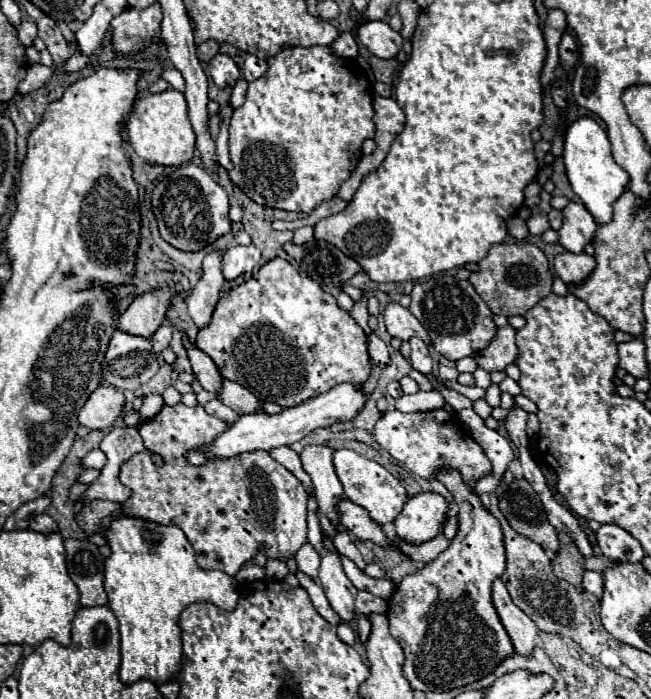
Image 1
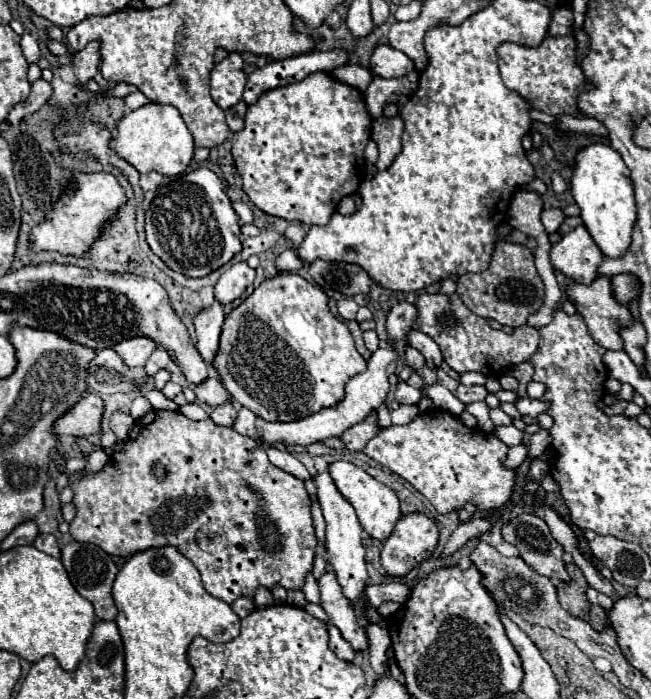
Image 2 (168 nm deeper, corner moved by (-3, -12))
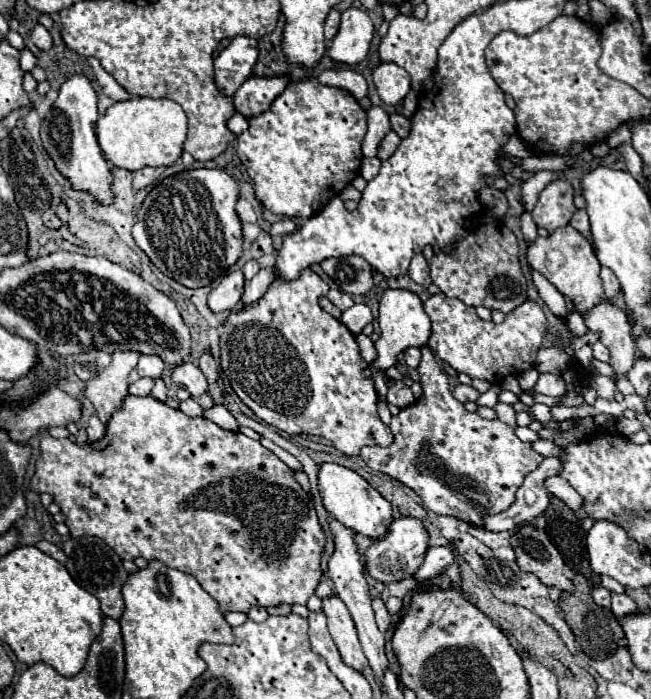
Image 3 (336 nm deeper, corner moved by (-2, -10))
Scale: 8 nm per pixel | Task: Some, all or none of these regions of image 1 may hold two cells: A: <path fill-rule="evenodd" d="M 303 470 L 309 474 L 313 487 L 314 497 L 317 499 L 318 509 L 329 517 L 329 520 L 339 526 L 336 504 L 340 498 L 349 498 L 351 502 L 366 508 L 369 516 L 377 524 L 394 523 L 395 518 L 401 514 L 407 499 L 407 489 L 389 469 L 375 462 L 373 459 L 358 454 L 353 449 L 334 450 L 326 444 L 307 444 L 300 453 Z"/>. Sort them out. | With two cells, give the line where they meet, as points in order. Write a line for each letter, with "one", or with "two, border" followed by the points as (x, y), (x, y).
A: two, border (334, 451), (332, 463), (344, 496)

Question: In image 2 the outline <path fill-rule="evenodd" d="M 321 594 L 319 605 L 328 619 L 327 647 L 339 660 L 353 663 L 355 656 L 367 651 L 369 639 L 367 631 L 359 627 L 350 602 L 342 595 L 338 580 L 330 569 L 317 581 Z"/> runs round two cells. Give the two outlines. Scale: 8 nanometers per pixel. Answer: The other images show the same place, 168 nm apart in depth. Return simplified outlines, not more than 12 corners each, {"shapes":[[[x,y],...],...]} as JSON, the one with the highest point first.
{"shapes":[[[328,569],[317,584],[327,622],[358,654],[367,651],[350,602]],[[329,622],[327,647],[339,660],[353,663],[358,653]]]}

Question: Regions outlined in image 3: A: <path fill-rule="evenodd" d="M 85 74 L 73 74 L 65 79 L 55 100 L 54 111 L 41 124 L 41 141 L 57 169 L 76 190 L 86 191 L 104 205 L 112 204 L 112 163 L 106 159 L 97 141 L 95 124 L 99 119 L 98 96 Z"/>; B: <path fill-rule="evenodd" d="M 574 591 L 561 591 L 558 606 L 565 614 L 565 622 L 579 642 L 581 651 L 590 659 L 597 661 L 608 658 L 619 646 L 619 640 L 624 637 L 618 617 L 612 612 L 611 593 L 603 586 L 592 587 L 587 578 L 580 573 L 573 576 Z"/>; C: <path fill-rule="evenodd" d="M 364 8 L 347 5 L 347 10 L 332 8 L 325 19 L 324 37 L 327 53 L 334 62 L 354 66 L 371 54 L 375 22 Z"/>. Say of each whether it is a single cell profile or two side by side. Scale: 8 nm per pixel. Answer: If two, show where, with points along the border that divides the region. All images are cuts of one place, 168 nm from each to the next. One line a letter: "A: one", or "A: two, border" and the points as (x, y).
A: one
B: two, border (593, 588), (590, 592), (592, 599), (598, 605), (610, 608)
C: two, border (341, 10), (338, 30), (327, 44)

